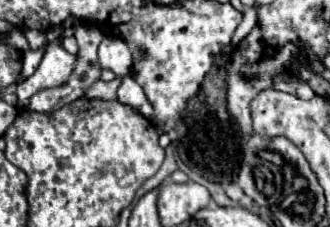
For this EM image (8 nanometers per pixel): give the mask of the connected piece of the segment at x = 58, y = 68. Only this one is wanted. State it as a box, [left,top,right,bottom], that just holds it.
[40,38,74,86]

